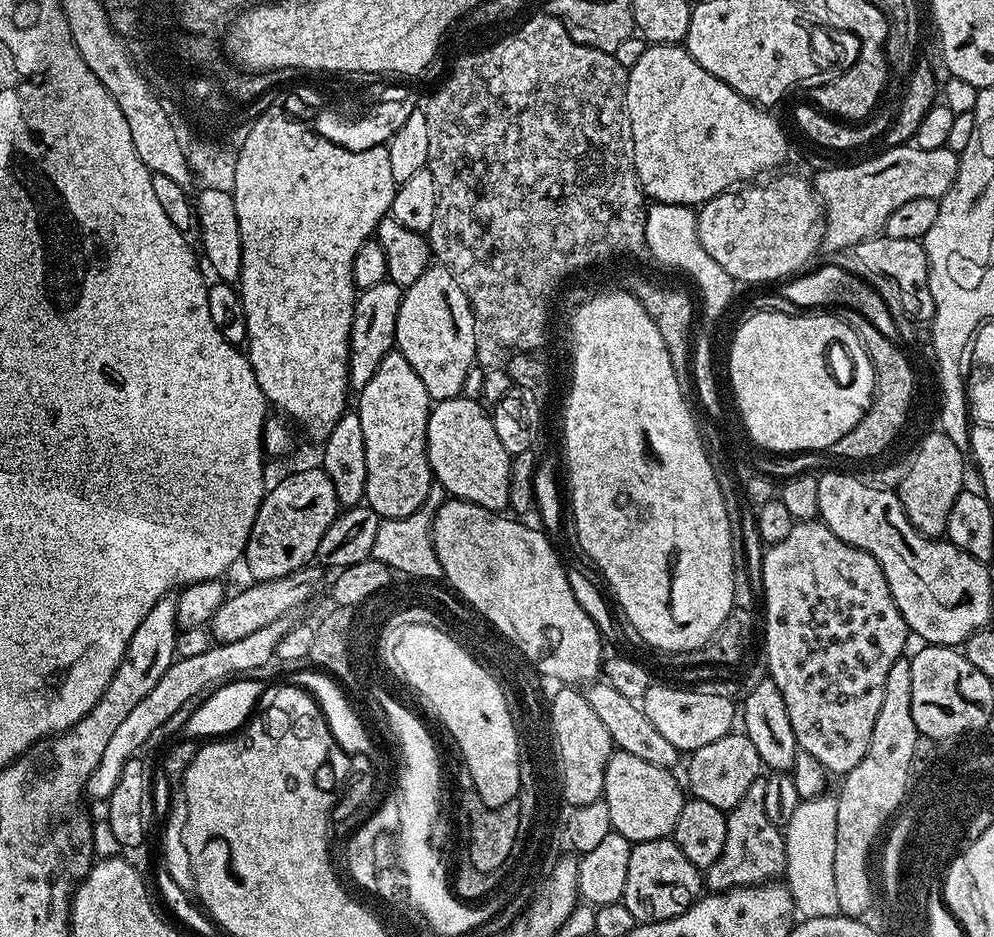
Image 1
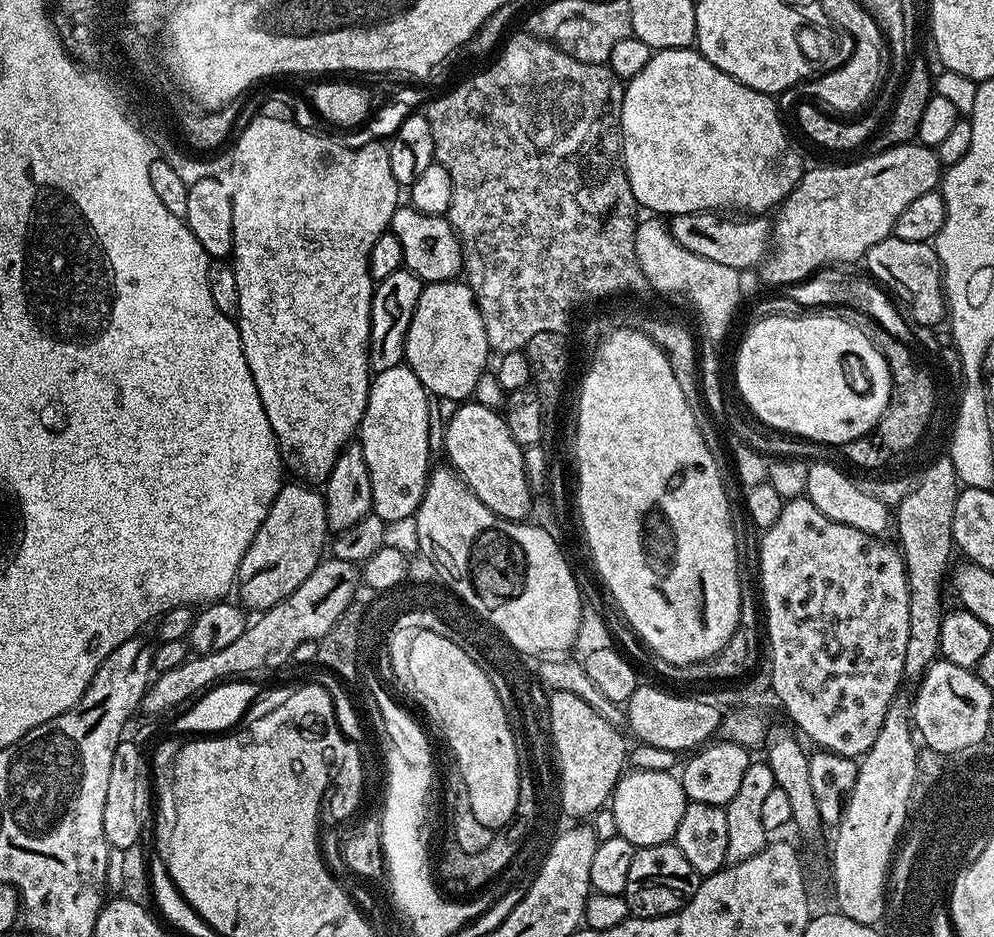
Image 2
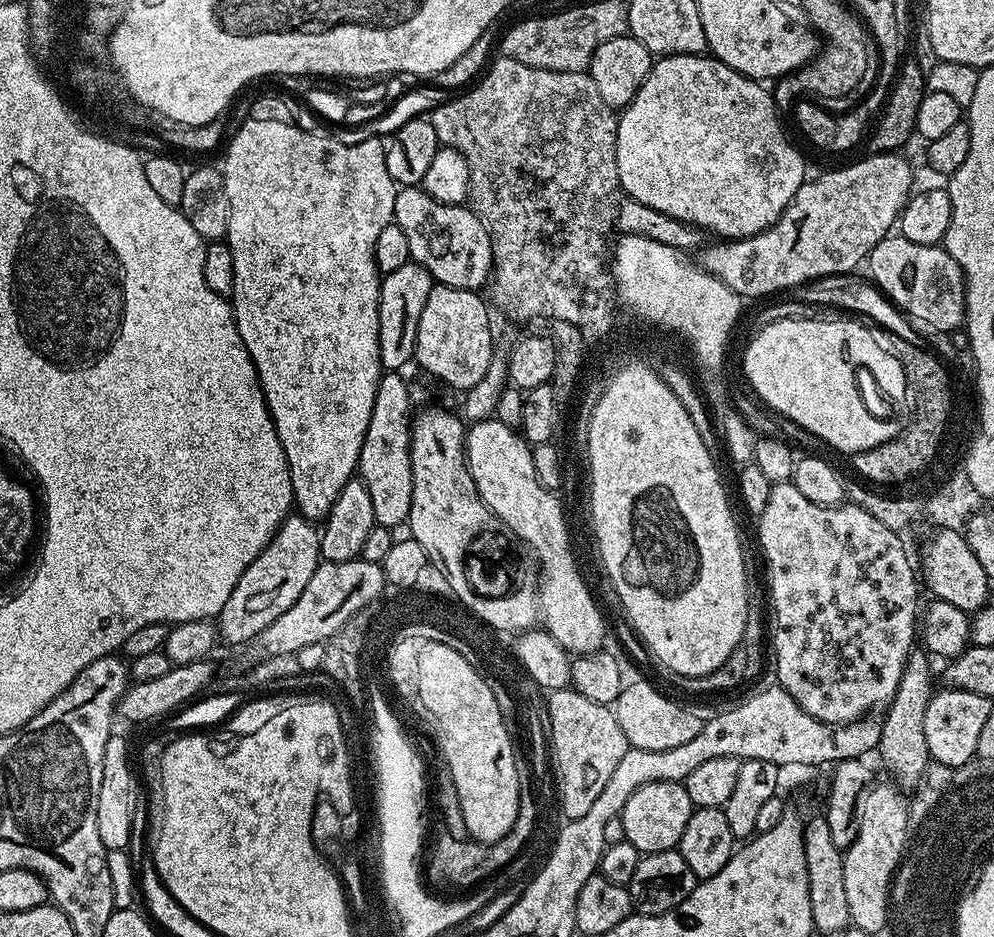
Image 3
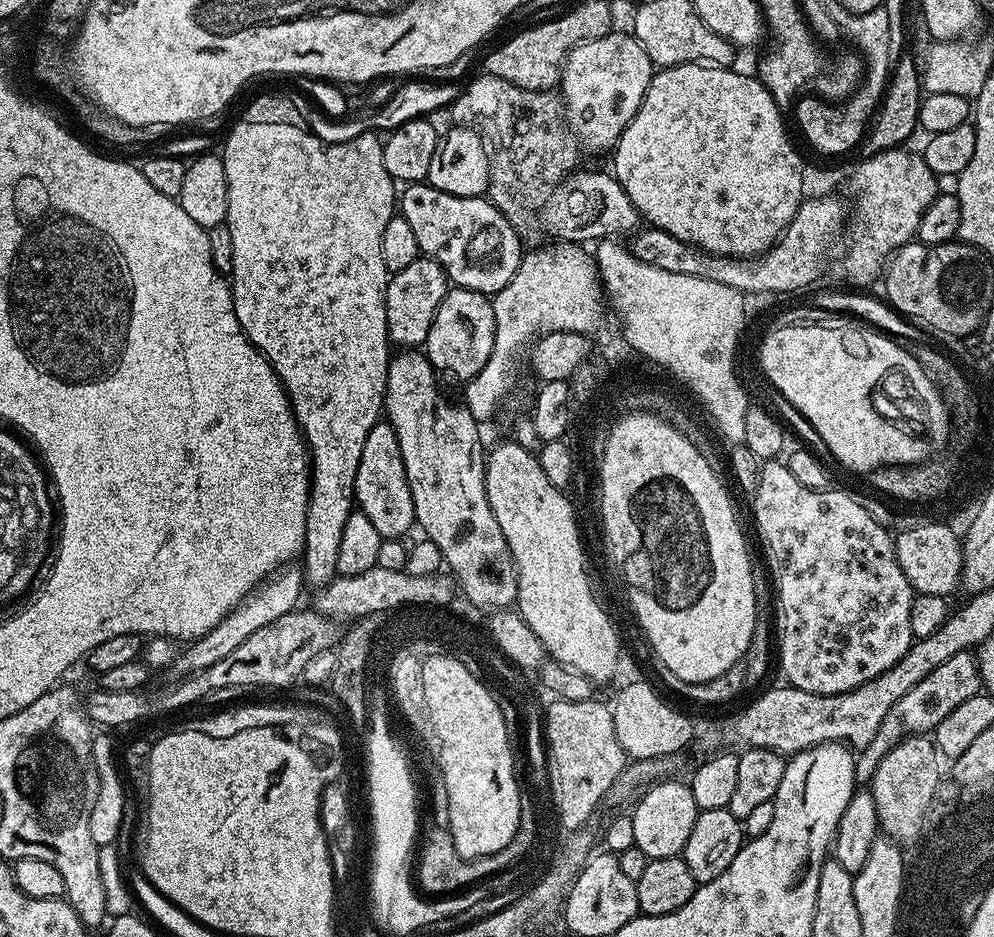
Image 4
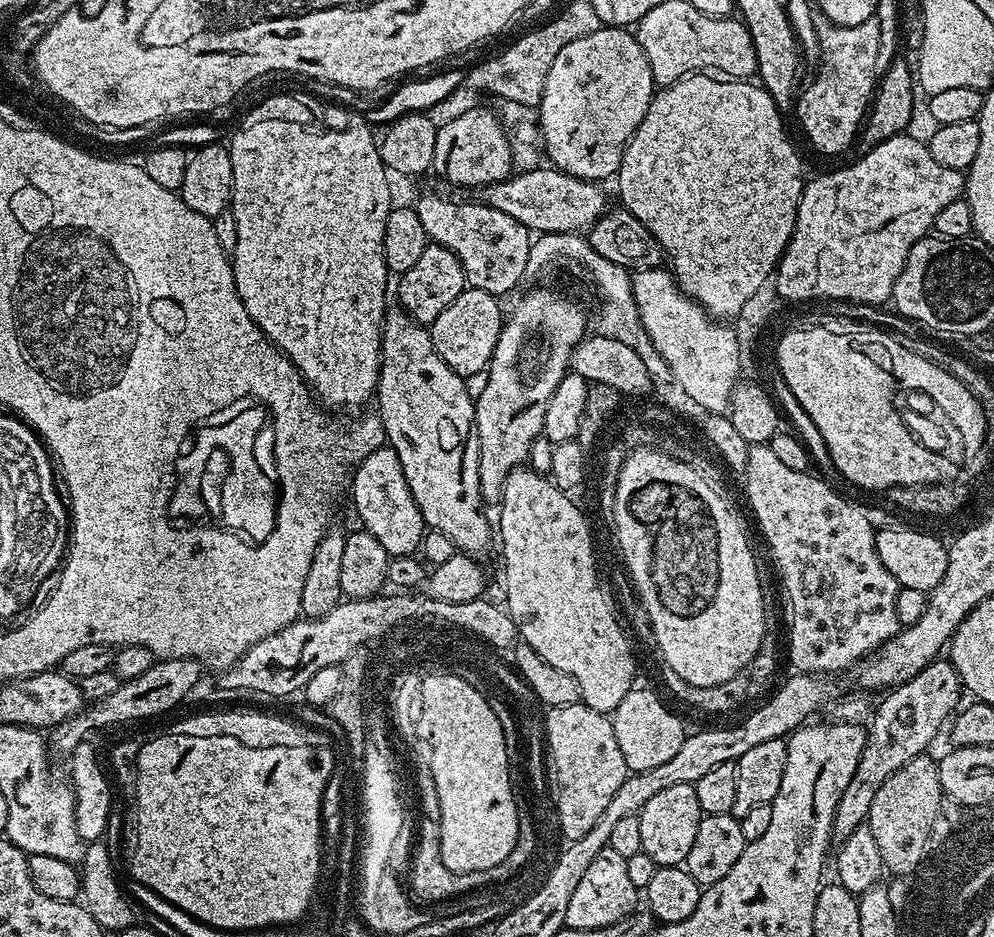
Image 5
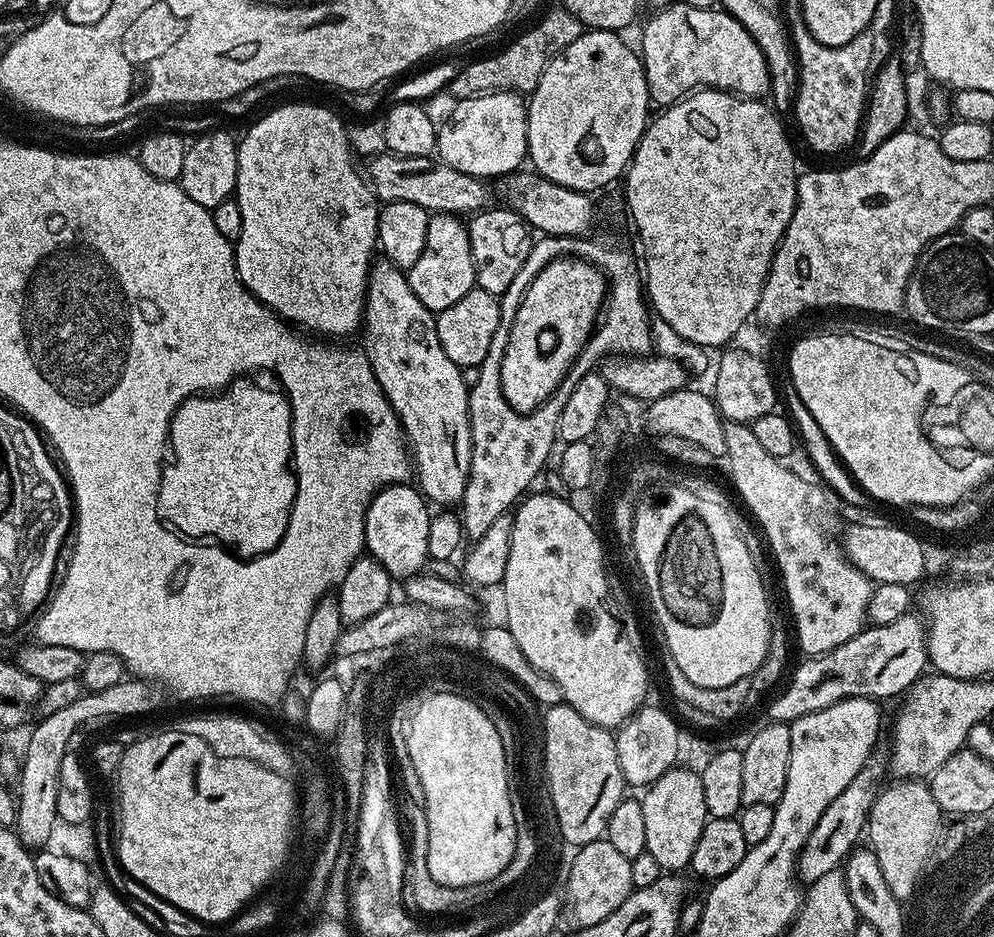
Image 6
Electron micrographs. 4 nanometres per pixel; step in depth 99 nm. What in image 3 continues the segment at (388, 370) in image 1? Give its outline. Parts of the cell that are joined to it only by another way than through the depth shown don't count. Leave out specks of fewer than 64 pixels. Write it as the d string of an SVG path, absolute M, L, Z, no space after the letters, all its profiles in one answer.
M400 374L381 375L378 394L374 398L374 414L362 442L359 479L370 490L374 502L374 518L381 528L393 528L407 521L412 501L412 471L410 470L410 442L412 441L412 392Z

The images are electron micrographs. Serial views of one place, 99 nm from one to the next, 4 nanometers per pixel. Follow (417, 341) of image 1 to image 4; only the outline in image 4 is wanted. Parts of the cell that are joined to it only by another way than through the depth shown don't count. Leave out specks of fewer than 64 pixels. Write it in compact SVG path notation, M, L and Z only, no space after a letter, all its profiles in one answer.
M452 286L434 314L434 322L422 348L437 373L449 372L460 382L467 382L486 366L494 345L494 332L491 299L481 292Z

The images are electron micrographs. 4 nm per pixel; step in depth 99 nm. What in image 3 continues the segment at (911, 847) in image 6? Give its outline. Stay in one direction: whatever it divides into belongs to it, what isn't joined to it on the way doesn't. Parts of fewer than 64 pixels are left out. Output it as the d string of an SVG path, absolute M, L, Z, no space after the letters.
M914 650L910 653L908 661L904 663L898 690L888 701L886 711L883 713L885 716L882 716L882 738L878 756L884 759L889 774L893 776L889 777L904 790L915 789L930 763L926 746L924 715L934 691L931 662L933 663L927 651Z

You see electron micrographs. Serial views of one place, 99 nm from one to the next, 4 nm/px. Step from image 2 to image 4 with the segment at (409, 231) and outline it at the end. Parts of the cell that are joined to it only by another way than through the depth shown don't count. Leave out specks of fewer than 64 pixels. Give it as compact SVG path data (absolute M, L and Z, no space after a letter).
M412 182L399 193L398 212L410 222L421 253L427 259L438 262L455 287L481 292L483 296L493 297L502 290L519 268L522 257L520 250L521 233L513 227L506 217L484 196L455 196L446 194L437 188L431 188L427 182Z

